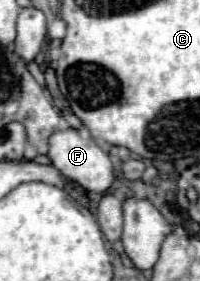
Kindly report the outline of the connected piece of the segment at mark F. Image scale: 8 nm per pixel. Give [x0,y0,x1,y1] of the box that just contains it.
[48,128,114,194]

